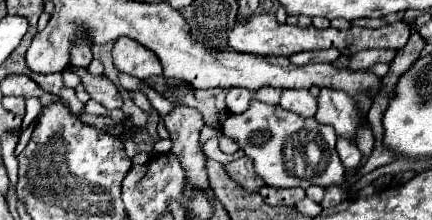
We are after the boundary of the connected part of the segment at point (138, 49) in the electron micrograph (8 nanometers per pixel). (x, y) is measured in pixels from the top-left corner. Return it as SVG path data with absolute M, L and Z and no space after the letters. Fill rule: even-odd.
M119 38L113 46L113 64L119 72L147 80L151 76L161 76L163 66L151 50L131 38Z

